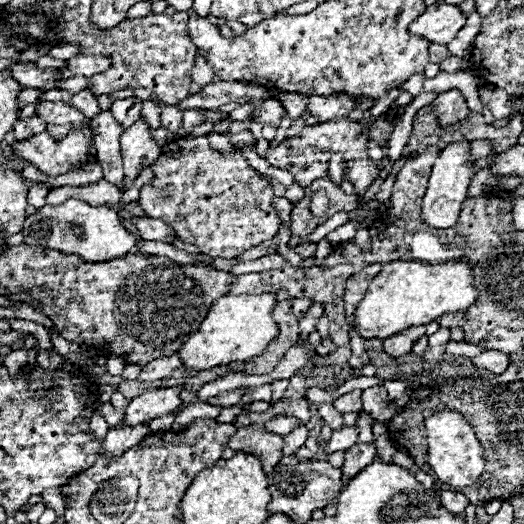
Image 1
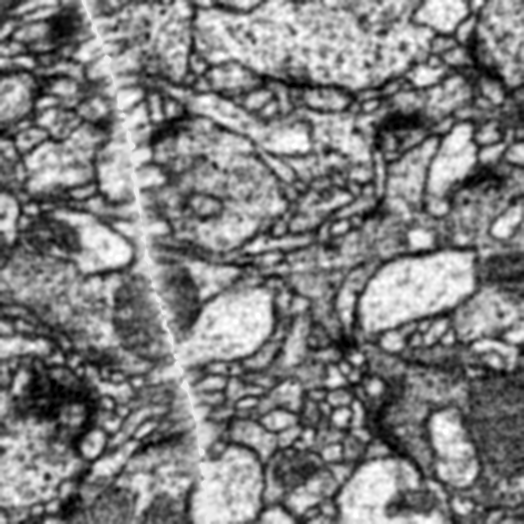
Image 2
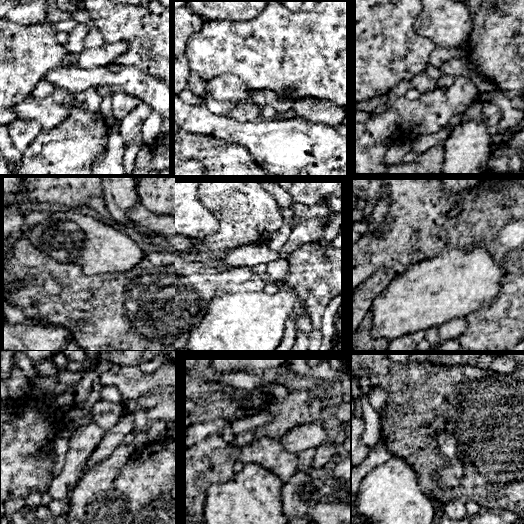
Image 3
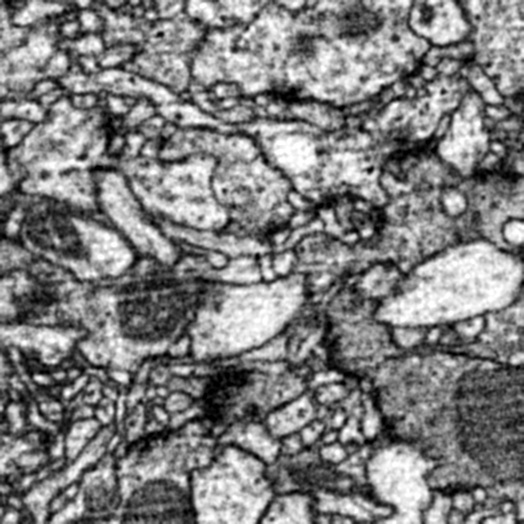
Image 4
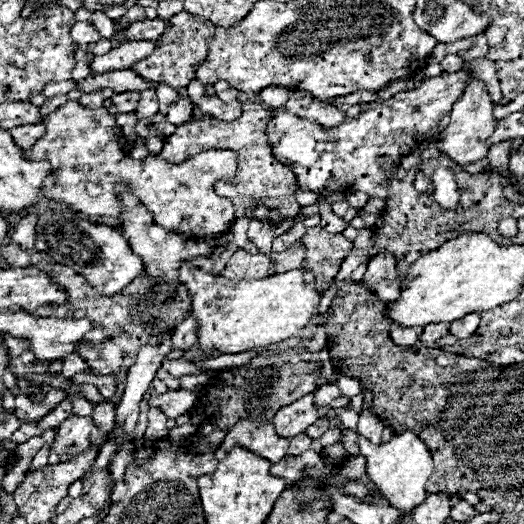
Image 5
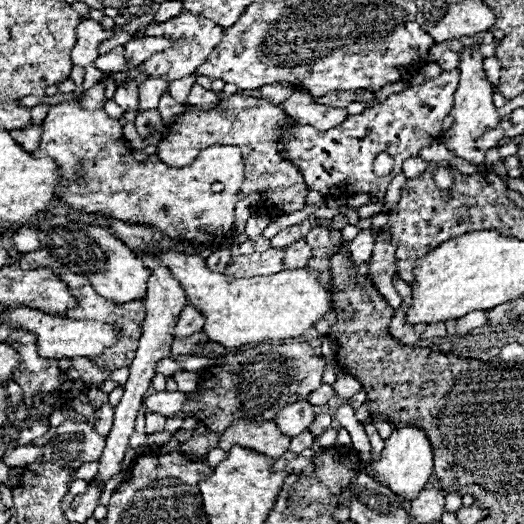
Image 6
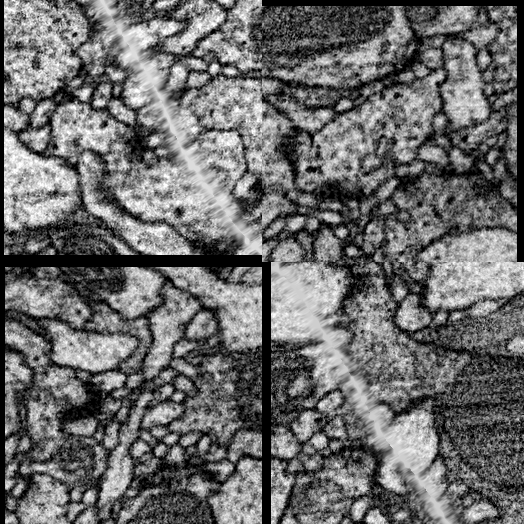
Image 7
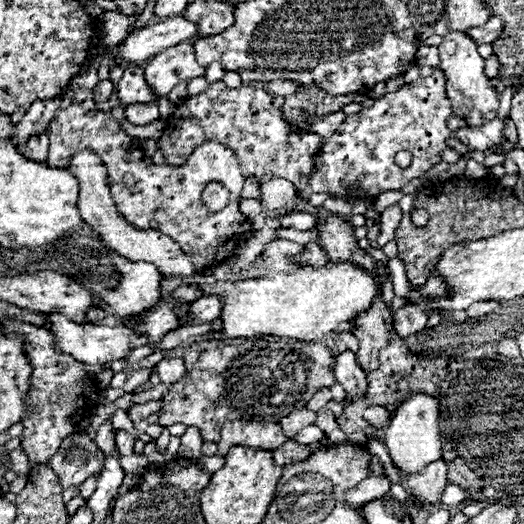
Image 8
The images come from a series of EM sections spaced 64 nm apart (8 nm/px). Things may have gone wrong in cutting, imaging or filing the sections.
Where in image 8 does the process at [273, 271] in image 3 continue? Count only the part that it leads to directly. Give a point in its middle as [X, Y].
[314, 255]

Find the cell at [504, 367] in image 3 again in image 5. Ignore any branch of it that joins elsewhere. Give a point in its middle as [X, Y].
[512, 355]

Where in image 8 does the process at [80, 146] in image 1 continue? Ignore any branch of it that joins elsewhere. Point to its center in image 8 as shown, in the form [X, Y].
[170, 200]

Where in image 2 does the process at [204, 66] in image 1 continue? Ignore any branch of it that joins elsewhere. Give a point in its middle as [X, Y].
[198, 63]

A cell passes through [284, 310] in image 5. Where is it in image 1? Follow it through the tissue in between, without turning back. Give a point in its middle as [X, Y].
[237, 328]

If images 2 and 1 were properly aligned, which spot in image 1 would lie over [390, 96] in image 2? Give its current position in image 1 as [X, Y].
[389, 103]

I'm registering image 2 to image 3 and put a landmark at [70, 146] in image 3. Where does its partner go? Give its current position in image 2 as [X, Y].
[75, 150]

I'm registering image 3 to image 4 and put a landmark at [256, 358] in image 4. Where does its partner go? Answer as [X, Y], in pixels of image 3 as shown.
[280, 371]

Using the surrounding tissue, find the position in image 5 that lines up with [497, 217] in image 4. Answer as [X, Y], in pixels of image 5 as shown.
[490, 216]

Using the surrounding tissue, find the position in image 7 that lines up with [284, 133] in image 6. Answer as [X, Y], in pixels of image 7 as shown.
[272, 132]

